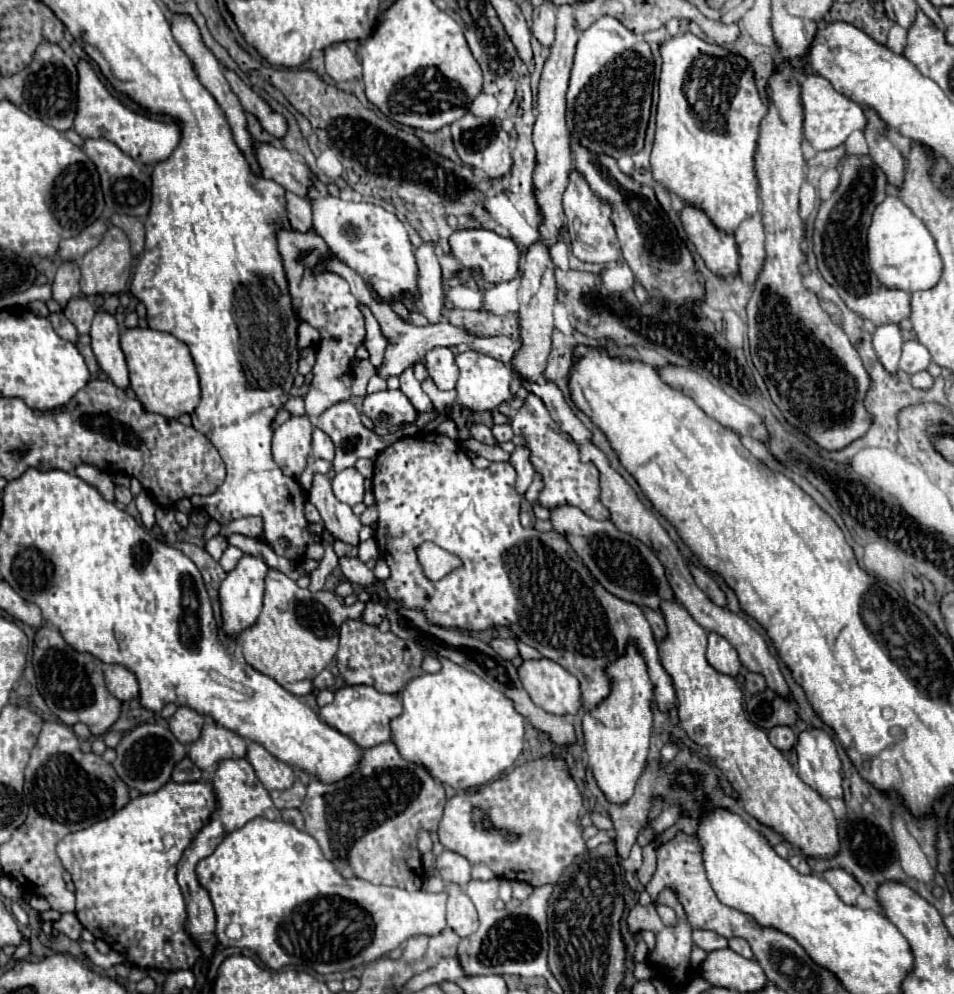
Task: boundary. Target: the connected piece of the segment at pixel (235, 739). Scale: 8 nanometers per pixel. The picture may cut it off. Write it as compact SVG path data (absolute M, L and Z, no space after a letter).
M213 722L205 724L201 730L201 738L189 746L189 758L205 774L213 774L219 768L221 760L245 758L245 754L247 740Z

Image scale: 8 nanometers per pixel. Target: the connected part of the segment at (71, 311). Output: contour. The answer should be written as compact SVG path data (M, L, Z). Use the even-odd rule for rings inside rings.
M79 296L79 298L73 298L67 302L63 314L75 324L79 334L87 334L91 328L93 316L95 316L95 308L85 296Z

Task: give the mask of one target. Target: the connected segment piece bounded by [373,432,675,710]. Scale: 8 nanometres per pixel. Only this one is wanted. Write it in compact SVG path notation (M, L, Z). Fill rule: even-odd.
M417 432L415 436L399 438L389 448L385 448L385 452L381 452L381 456L375 460L373 494L377 500L375 506L379 510L375 540L381 558L391 570L389 578L383 580L387 594L407 608L423 610L431 624L443 628L485 630L491 626L509 626L521 642L533 644L541 656L555 660L565 670L575 674L581 682L581 698L591 708L609 694L605 666L619 658L625 652L627 642L635 638L637 648L649 666L649 674L655 686L655 702L661 710L673 706L675 690L669 674L659 664L657 644L641 608L607 592L595 580L583 560L573 552L565 536L555 530L537 532L533 528L521 526L521 496L515 490L515 478L515 468L509 462L491 462L485 470L475 468L461 446L439 432ZM425 540L455 554L461 560L461 566L437 582L423 582L423 572L415 548Z

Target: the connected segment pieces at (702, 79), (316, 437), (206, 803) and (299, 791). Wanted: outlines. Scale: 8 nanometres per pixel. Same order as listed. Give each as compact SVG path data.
M691 32L669 36L659 44L659 50L663 66L659 78L657 130L651 152L653 178L667 190L675 192L683 202L701 208L719 230L733 234L745 218L751 218L759 210L755 152L759 126L765 118L767 106L757 92L753 70L741 54L709 44Z
M313 430L313 450L311 450L313 458L323 458L323 460L333 460L333 442L329 440L327 434L323 434L321 430Z
M169 780L169 784L165 784L163 788L159 788L157 792L151 794L141 794L135 800L131 800L125 808L121 808L119 812L115 812L111 818L95 822L93 826L73 832L69 836L65 836L59 844L57 844L57 856L61 858L65 870L71 874L73 882L75 882L75 896L77 896L77 918L79 922L95 936L105 940L113 950L121 952L129 962L133 962L139 968L163 968L167 972L173 970L187 970L193 968L195 962L201 958L201 948L197 946L197 942L191 938L191 934L185 928L185 920L187 920L187 908L185 908L185 900L181 894L181 888L177 884L177 862L181 860L183 852L191 846L191 842L195 840L195 836L199 834L201 828L205 828L213 816L213 812L217 810L217 796L213 792L213 784L211 782L173 782Z
M297 780L289 790L273 790L271 800L277 808L299 808L305 796L305 786Z

